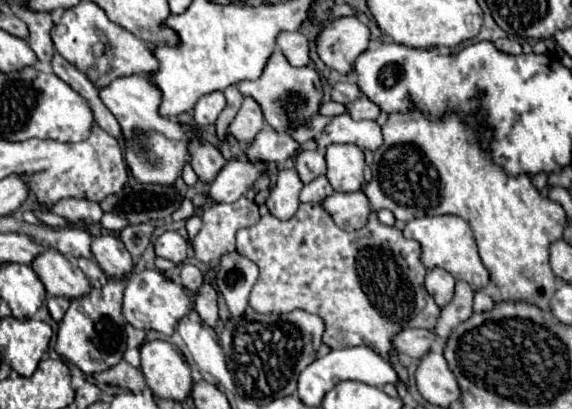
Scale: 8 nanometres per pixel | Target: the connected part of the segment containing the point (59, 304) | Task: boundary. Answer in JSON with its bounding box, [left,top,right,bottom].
[47,297,69,321]

